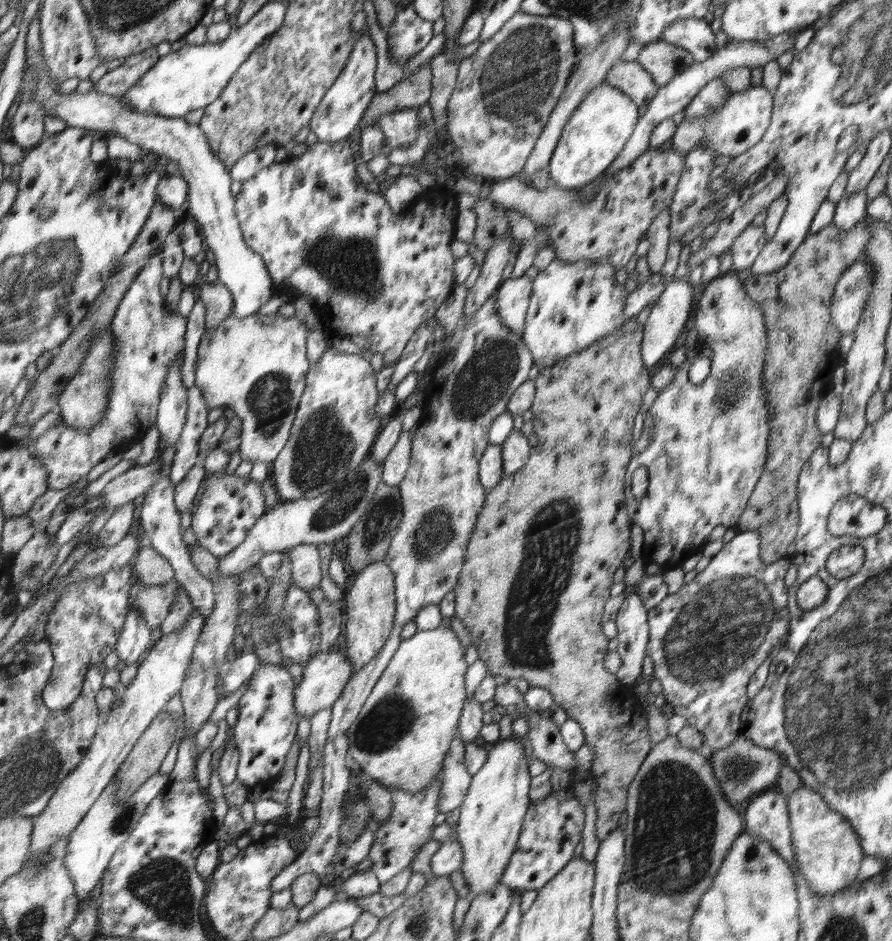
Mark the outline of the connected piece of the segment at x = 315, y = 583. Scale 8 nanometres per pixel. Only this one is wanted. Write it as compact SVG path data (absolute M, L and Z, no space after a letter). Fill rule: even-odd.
M300 544L288 552L292 581L306 592L318 591L322 580L321 560L314 544Z

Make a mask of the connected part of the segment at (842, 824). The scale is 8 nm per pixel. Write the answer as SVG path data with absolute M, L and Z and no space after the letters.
M802 785L786 796L786 800L793 851L799 871L807 880L813 895L833 895L854 882L865 854L850 823L833 811L820 793L806 786Z

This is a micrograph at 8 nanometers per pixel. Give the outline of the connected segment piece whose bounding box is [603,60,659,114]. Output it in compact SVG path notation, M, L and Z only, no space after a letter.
M619 61L606 74L604 84L618 88L623 94L630 96L638 110L644 114L646 106L654 99L659 87L654 79L636 61Z

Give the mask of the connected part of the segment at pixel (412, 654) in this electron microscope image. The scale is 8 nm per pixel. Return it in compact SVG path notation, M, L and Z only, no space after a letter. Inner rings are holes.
M440 625L432 630L417 630L414 636L403 640L375 689L368 695L358 718L348 729L350 756L359 762L360 769L390 790L403 788L416 793L430 786L443 770L444 759L450 753L451 742L455 738L456 726L462 718L467 692L464 690L464 676L467 676L464 646L450 627Z

